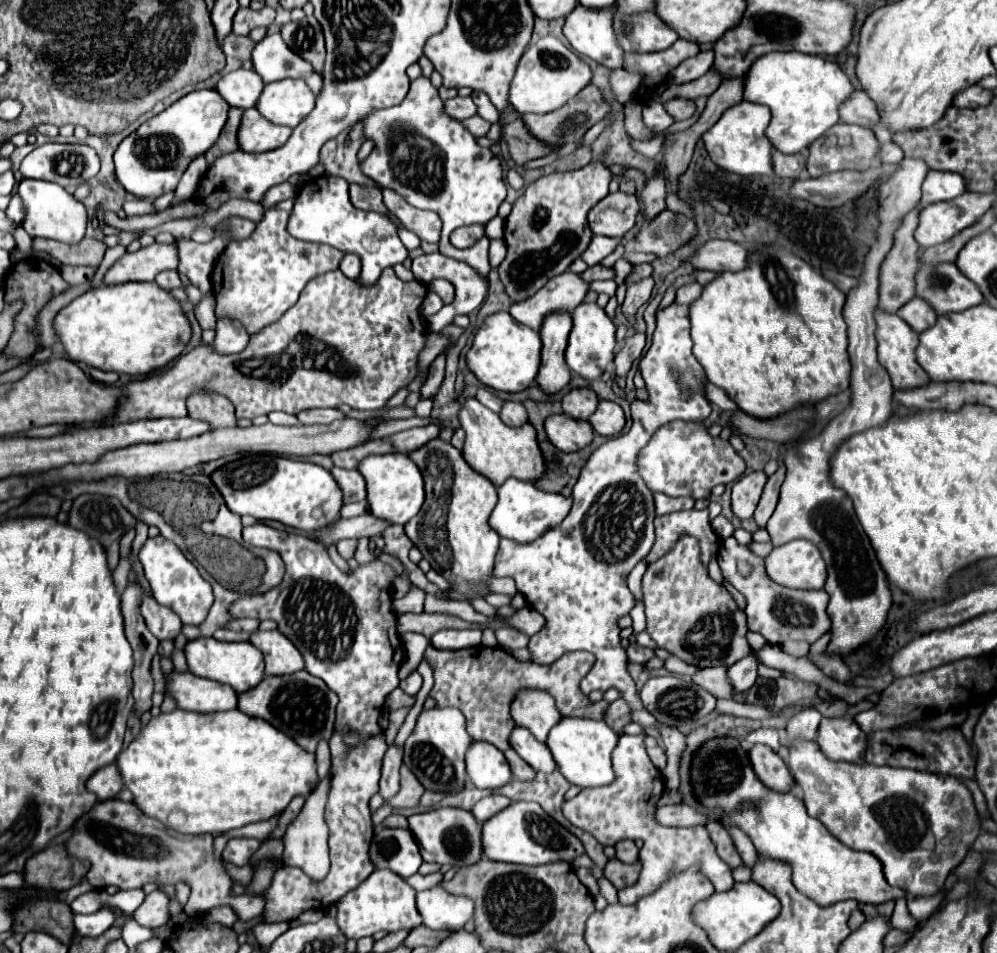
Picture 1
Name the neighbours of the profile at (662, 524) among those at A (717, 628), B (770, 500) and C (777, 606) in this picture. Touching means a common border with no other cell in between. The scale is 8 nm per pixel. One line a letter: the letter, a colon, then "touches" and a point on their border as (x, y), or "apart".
A: touches (677, 542)
B: apart
C: touches (718, 547)

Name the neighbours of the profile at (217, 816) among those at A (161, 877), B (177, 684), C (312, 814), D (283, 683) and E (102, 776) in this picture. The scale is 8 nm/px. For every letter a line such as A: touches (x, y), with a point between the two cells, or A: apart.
A: touches (166, 825)
B: touches (205, 712)
C: touches (312, 790)
D: touches (276, 728)
E: touches (120, 774)

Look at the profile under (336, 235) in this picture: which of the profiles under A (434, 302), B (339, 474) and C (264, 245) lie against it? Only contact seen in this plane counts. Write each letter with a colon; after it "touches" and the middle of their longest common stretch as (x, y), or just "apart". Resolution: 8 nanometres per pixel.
A: apart
B: apart
C: touches (302, 239)

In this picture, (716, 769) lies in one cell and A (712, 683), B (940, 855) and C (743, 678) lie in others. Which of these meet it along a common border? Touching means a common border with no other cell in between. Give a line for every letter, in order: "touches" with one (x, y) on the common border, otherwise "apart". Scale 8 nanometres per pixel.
A: apart
B: touches (848, 845)
C: apart

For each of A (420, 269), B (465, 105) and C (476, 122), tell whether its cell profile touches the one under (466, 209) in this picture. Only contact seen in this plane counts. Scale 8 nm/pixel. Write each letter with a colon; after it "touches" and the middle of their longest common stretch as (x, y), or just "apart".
A: touches (464, 262)
B: touches (447, 113)
C: touches (468, 129)

